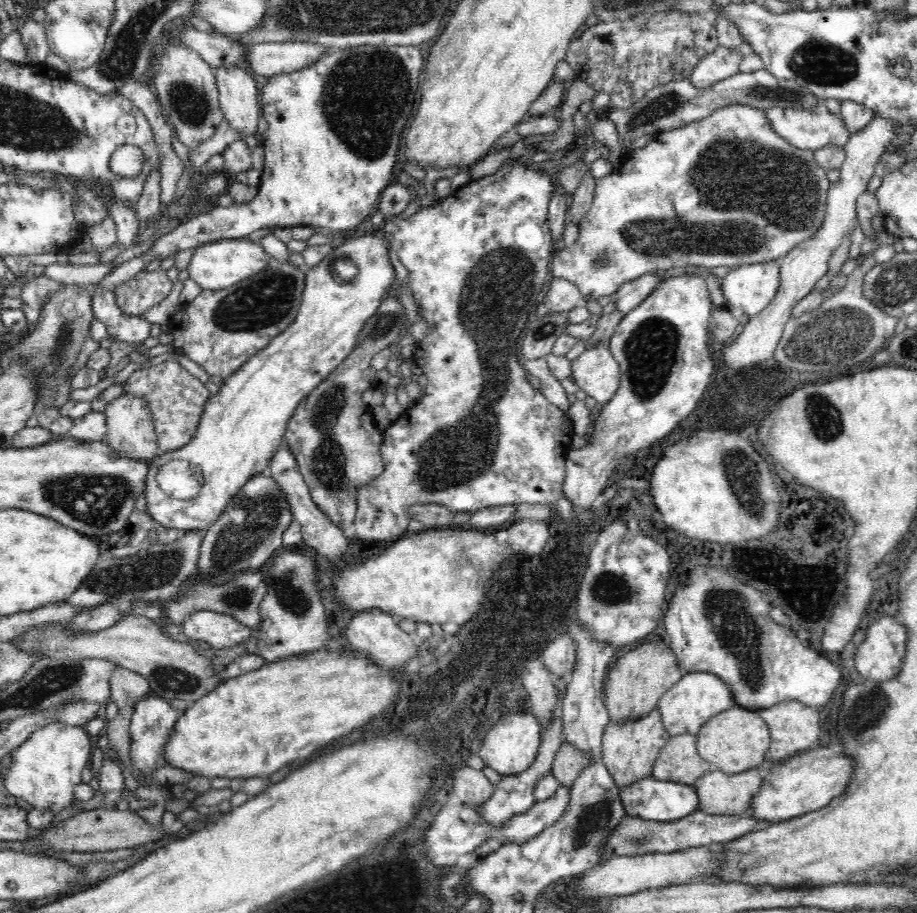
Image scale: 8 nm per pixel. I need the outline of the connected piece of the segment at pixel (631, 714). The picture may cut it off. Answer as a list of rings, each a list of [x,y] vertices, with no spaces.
[[[664,640],[664,642],[650,642],[650,644],[642,642],[634,650],[620,652],[619,659],[614,667],[609,670],[604,685],[606,691],[604,702],[609,712],[609,720],[612,722],[626,722],[628,720],[640,720],[640,718],[648,716],[656,708],[660,698],[683,675],[667,640]]]

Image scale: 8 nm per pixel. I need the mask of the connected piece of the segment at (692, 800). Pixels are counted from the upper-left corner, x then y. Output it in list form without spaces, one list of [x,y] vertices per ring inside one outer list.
[[[653,776],[642,778],[642,780],[626,786],[626,788],[619,788],[618,795],[620,795],[620,801],[622,801],[628,815],[640,817],[644,820],[672,822],[700,809],[698,791],[693,785],[656,780]]]

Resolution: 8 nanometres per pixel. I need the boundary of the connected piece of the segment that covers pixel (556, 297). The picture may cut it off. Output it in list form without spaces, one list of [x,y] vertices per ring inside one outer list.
[[[553,278],[543,303],[552,313],[567,313],[582,304],[580,289],[565,278]]]

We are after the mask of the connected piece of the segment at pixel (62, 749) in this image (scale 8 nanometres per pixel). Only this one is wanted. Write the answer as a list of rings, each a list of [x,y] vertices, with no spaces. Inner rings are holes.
[[[61,722],[35,730],[22,746],[12,752],[5,790],[18,799],[26,800],[34,809],[54,811],[54,814],[69,809],[76,800],[74,789],[82,783],[82,770],[88,764],[94,740],[85,727]]]

